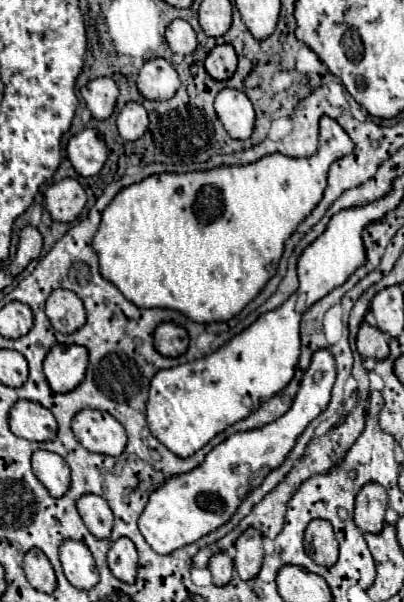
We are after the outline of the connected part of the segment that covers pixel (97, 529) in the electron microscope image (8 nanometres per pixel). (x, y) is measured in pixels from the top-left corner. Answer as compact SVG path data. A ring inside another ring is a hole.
M96 494L82 496L78 500L78 512L86 524L86 528L100 540L110 538L112 526L114 526L114 514L108 508L108 502Z

